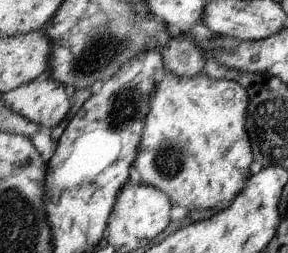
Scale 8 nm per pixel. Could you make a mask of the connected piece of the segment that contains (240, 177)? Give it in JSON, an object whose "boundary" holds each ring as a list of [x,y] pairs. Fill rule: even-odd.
{"boundary":[[[166,72],[156,90],[148,116],[138,161],[134,164],[142,180],[163,189],[175,205],[189,210],[215,208],[219,202],[231,202],[249,182],[249,166],[253,162],[250,135],[246,130],[249,96],[245,88],[235,81],[211,79],[207,74],[181,77]]]}

